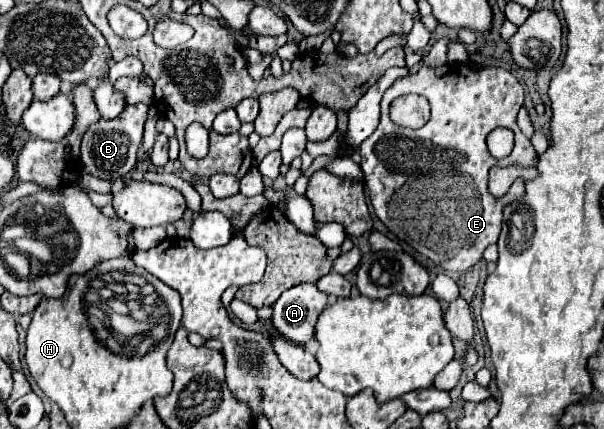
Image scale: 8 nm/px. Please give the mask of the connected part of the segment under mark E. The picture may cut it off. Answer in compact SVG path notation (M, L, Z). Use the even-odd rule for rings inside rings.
M444 64L438 68L420 68L420 72L396 80L382 98L382 118L376 128L376 132L362 142L360 146L360 170L364 174L364 182L370 194L370 202L374 208L374 214L386 224L386 228L396 234L400 240L408 242L416 252L432 260L436 266L444 268L446 272L466 272L470 270L484 254L484 250L498 242L500 230L502 230L502 208L522 196L522 178L516 178L510 186L508 194L502 198L494 198L488 192L488 170L496 166L508 166L508 164L536 164L536 152L530 144L530 140L522 134L522 130L516 124L518 110L524 104L524 88L520 80L504 70L504 68L470 68L466 64ZM404 94L420 94L430 100L430 120L418 128L402 128L396 126L390 116L388 108L394 98ZM494 128L510 128L514 132L514 148L506 158L494 158L488 152L486 136Z

